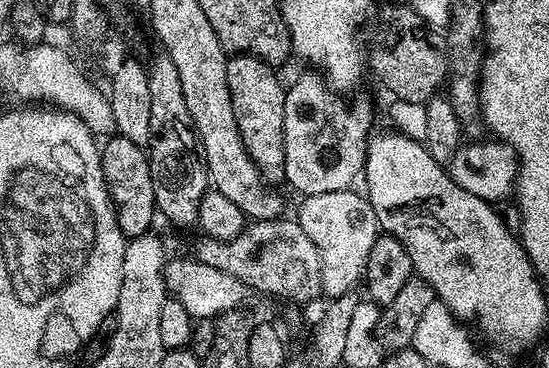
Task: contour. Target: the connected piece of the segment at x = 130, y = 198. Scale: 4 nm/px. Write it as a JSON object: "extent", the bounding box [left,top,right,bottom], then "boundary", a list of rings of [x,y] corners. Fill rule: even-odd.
{"extent":[101,136,157,239],"boundary":[[[108,136],[101,145],[101,167],[111,196],[111,206],[115,208],[115,221],[121,227],[124,237],[130,239],[152,232],[151,224],[157,218],[157,210],[148,150],[133,143],[133,139]]]}

